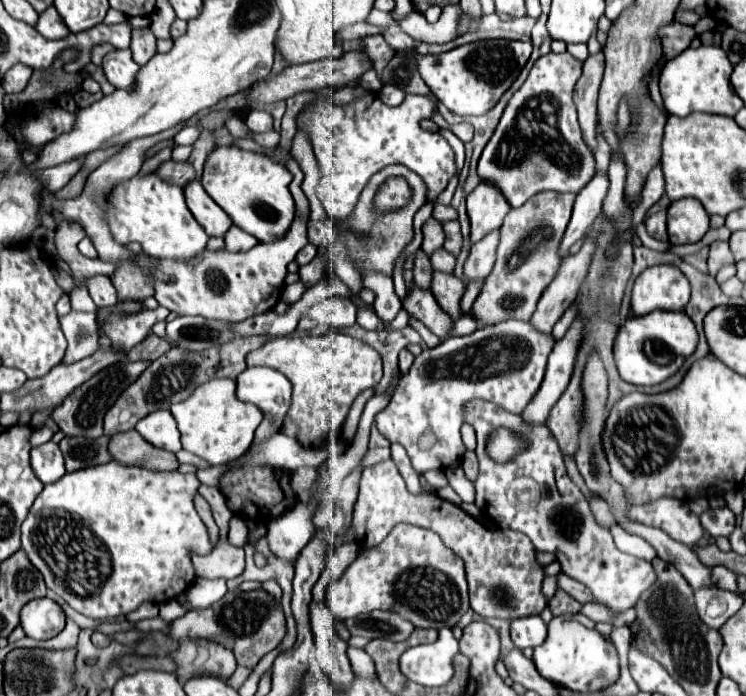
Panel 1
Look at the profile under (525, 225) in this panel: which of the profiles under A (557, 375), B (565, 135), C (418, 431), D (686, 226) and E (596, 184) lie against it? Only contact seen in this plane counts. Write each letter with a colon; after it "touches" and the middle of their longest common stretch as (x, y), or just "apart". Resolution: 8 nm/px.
A: apart
B: touches (541, 192)
C: touches (503, 320)
D: apart
E: touches (565, 229)

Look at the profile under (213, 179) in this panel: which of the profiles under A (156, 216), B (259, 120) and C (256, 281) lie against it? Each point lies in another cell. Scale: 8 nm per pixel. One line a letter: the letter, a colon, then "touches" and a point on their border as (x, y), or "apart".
A: apart
B: apart
C: touches (280, 237)

